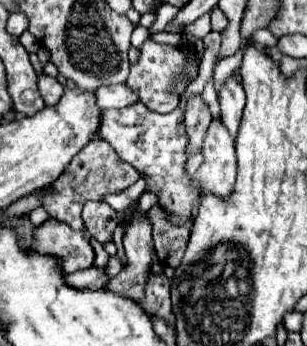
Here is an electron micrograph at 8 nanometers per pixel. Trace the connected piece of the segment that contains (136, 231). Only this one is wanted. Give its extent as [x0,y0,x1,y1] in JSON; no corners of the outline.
[105,202,155,302]

